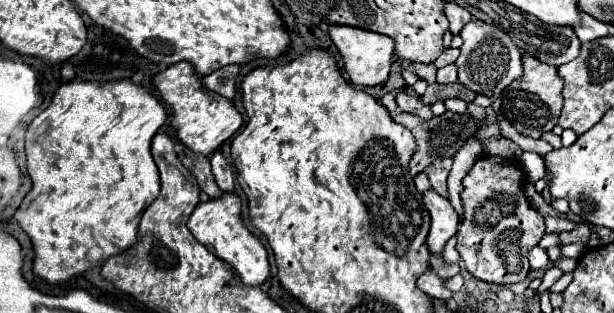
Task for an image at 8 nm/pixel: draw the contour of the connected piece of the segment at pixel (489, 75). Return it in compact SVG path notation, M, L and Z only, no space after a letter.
M472 19L460 31L460 37L464 39L464 45L460 47L460 57L456 59L458 81L474 93L496 97L504 87L508 87L516 77L522 75L522 51L498 27Z

